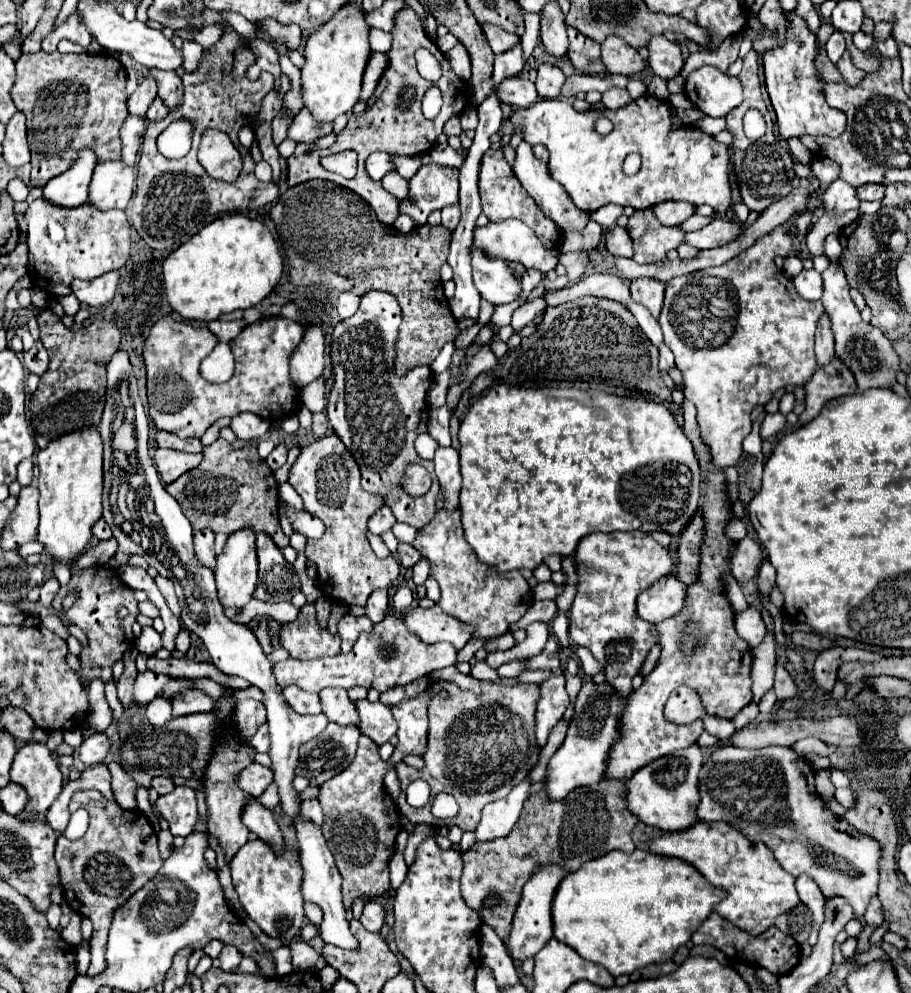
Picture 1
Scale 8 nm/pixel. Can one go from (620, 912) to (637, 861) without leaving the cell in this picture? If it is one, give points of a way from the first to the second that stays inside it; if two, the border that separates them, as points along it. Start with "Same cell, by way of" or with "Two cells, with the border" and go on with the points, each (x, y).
Same cell, by way of (646, 887)

